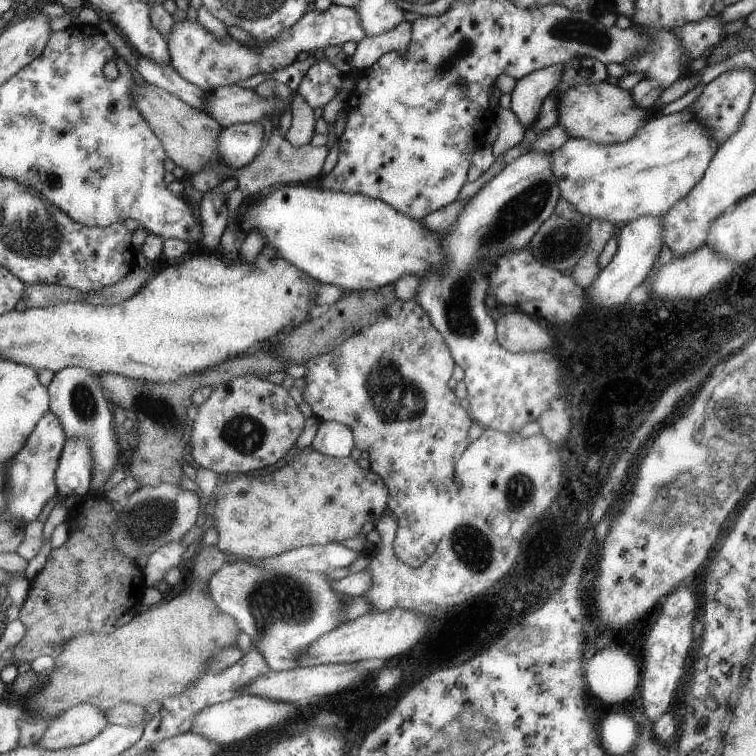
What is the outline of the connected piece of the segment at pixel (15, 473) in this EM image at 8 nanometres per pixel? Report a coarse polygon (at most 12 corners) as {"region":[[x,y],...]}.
{"region":[[50,411],[9,463],[1,520],[36,520],[60,495],[69,438]]}

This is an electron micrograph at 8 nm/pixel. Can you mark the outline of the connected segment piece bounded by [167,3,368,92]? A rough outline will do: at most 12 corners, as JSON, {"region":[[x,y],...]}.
{"region":[[354,7],[314,9],[269,43],[218,39],[198,21],[167,34],[198,88],[235,85],[302,51],[368,36]]}

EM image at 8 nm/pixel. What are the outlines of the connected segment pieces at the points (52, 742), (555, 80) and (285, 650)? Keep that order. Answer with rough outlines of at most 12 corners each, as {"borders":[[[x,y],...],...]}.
{"borders":[[[82,703],[49,721],[38,745],[55,751],[93,741],[108,726]],[[565,64],[517,80],[511,111],[525,131],[544,99],[560,86]],[[246,559],[208,594],[270,669],[350,621],[327,573]]]}

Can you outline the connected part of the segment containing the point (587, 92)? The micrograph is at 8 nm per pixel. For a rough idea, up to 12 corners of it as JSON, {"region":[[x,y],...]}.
{"region":[[620,85],[559,93],[570,137],[623,143],[654,112]]}

